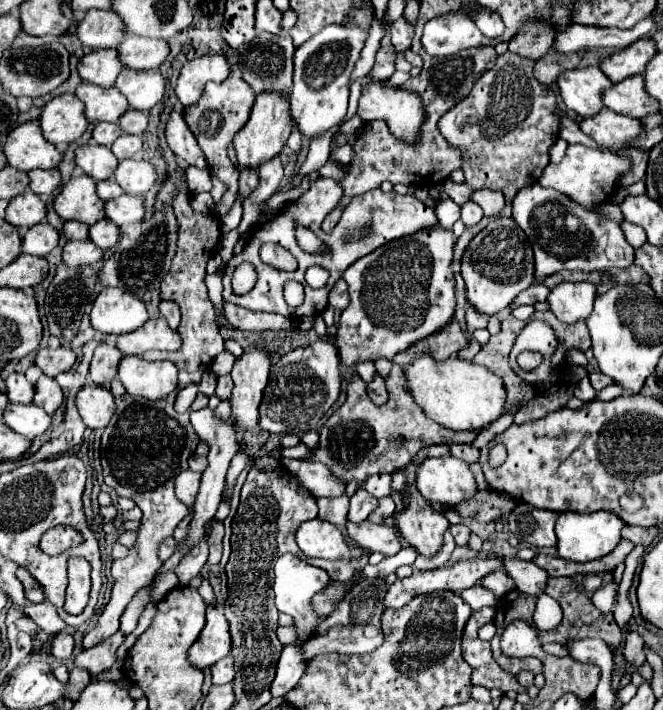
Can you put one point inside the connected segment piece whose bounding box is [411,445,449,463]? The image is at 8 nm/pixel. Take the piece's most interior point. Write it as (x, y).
(437, 450)

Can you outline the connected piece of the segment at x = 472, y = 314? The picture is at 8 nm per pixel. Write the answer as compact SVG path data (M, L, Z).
M469 307L467 309L467 331L473 333L475 329L485 329L487 327L487 321L489 317L487 315L481 315L475 307Z

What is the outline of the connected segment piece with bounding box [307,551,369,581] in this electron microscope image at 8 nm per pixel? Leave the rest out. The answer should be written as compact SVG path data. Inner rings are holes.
M369 551L365 555L361 555L361 559L357 561L344 560L323 560L323 559L307 559L311 565L317 565L317 567L323 567L327 573L329 573L332 579L335 581L347 581L350 579L355 570L362 569L367 565L367 559L369 559Z

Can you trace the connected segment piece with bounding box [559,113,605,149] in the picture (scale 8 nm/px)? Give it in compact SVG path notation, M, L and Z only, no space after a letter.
M561 113L561 117L563 117L563 123L561 123L561 137L567 141L567 143L581 143L581 145L585 145L585 147L593 147L593 149L605 149L605 147L601 147L601 145L597 145L597 143L593 143L593 139L589 139L589 135L585 135L581 129L579 129L579 125L575 123L575 121L571 121L569 117L565 117L563 113Z

